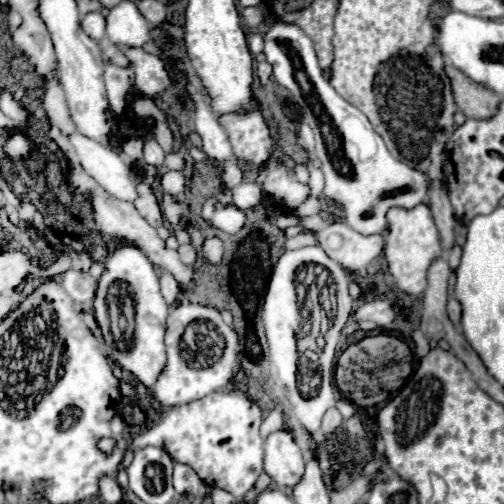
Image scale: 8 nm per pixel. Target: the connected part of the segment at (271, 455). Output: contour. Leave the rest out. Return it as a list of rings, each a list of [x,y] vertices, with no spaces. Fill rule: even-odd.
[[[288,429],[268,435],[264,449],[264,471],[276,485],[296,485],[304,473],[304,455]]]

